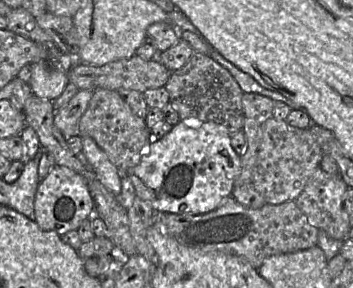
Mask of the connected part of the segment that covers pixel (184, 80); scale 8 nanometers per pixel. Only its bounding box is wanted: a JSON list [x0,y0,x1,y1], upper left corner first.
[165,52,245,135]

